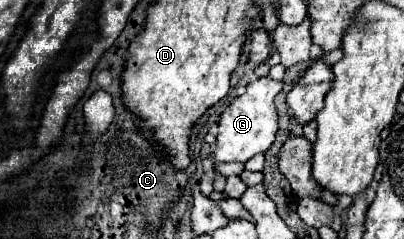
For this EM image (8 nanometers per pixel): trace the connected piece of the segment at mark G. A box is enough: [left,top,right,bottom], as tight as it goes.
[213,78,283,162]

